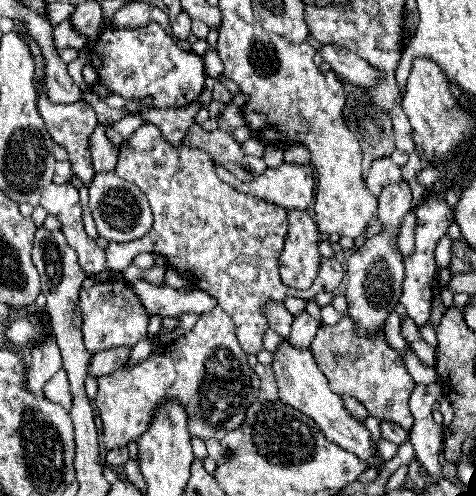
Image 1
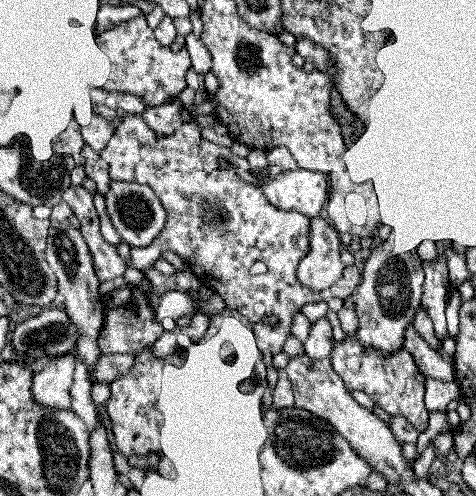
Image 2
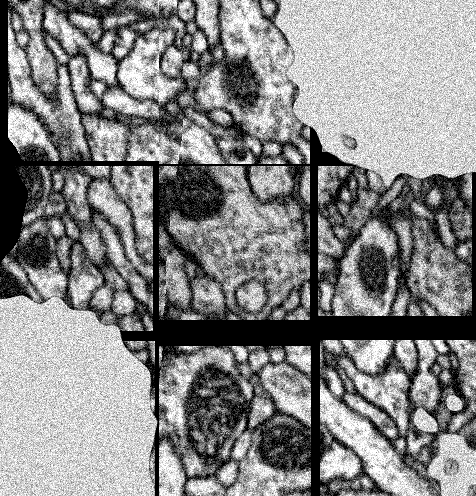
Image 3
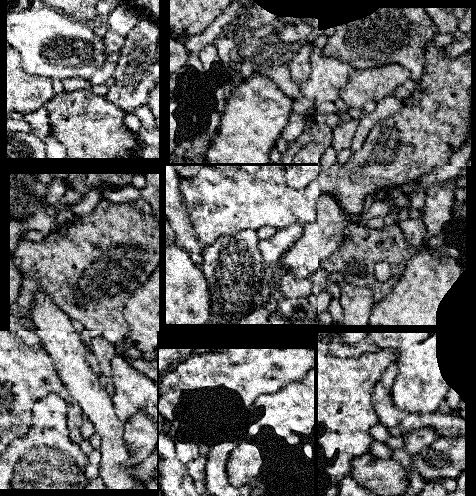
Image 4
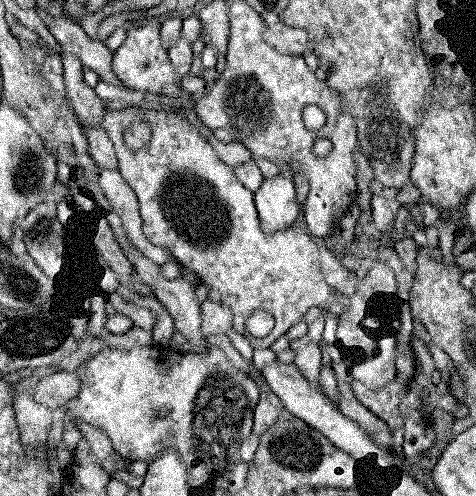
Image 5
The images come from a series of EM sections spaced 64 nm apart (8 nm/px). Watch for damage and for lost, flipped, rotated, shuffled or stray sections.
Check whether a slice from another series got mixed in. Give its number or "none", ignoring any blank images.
4

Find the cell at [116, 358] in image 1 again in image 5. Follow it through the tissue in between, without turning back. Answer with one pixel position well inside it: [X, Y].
[56, 390]

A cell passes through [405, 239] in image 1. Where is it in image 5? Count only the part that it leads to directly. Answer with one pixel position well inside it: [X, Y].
[455, 318]

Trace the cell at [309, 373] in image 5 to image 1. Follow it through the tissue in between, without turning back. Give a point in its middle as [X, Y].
[305, 329]

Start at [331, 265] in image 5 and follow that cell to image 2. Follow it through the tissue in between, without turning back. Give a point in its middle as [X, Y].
[323, 267]

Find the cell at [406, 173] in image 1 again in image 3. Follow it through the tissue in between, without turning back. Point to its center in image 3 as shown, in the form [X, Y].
[417, 209]

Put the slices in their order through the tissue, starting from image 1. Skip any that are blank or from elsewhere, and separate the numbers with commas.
1, 2, 3, 5

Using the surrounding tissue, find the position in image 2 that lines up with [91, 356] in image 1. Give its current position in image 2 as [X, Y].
[107, 357]

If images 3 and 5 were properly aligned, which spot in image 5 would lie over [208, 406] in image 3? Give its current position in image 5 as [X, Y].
[214, 406]

